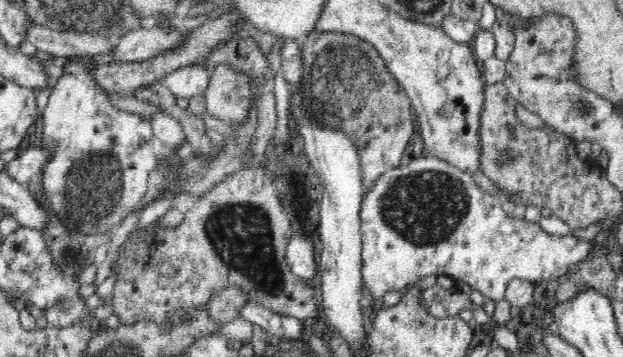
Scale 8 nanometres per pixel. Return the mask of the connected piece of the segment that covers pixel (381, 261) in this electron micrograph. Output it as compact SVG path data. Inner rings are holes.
M437 157L414 158L409 161L409 165L400 166L397 169L387 171L382 177L375 181L375 185L371 187L371 191L364 192L364 199L362 203L361 212L361 233L362 233L362 281L363 286L369 290L369 294L377 299L379 302L383 299L386 293L396 291L399 292L408 286L415 284L419 280L423 280L427 276L449 276L458 284L465 283L471 286L472 290L479 291L484 295L485 299L488 297L493 301L499 301L503 297L503 293L507 290L507 285L514 279L526 280L531 283L546 283L551 280L567 274L571 267L576 263L583 261L594 249L593 243L587 241L577 241L575 236L571 233L566 236L559 236L557 234L547 234L539 224L531 223L526 220L520 220L516 216L510 216L503 211L501 204L503 199L497 194L489 194L483 191L477 183L467 173L463 173L461 169L456 169L453 165L441 161Z

